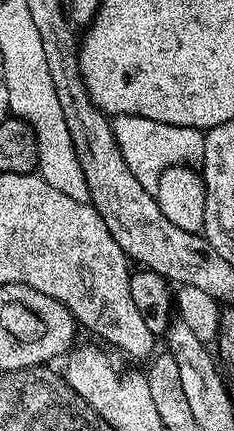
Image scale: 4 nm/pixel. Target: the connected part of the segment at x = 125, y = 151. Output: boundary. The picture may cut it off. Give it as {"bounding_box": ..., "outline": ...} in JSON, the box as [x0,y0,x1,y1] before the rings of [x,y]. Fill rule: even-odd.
{"bounding_box":[111,115,204,194],"outline":[[[118,115],[112,121],[111,127],[117,136],[117,144],[121,148],[121,156],[125,158],[125,164],[133,176],[137,176],[137,184],[145,188],[145,192],[154,194],[161,176],[170,166],[182,166],[184,164],[195,164],[203,157],[203,136],[204,131],[185,128],[184,126],[174,126],[173,124],[161,124],[157,120],[145,120],[145,116],[125,116]]]}

